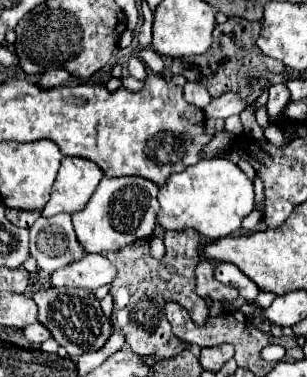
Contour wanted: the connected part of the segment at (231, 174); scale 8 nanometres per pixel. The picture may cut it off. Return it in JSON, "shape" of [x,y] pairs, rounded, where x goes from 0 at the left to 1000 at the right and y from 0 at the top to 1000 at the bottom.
{"shape":[[[684,419],[684,424],[651,424],[645,435],[593,451],[586,462],[554,462],[541,488],[528,488],[515,504],[515,536],[521,536],[521,562],[508,584],[528,599],[528,610],[632,605],[658,626],[710,637],[775,615],[788,578],[827,557],[827,493],[762,430],[736,419]]]}

